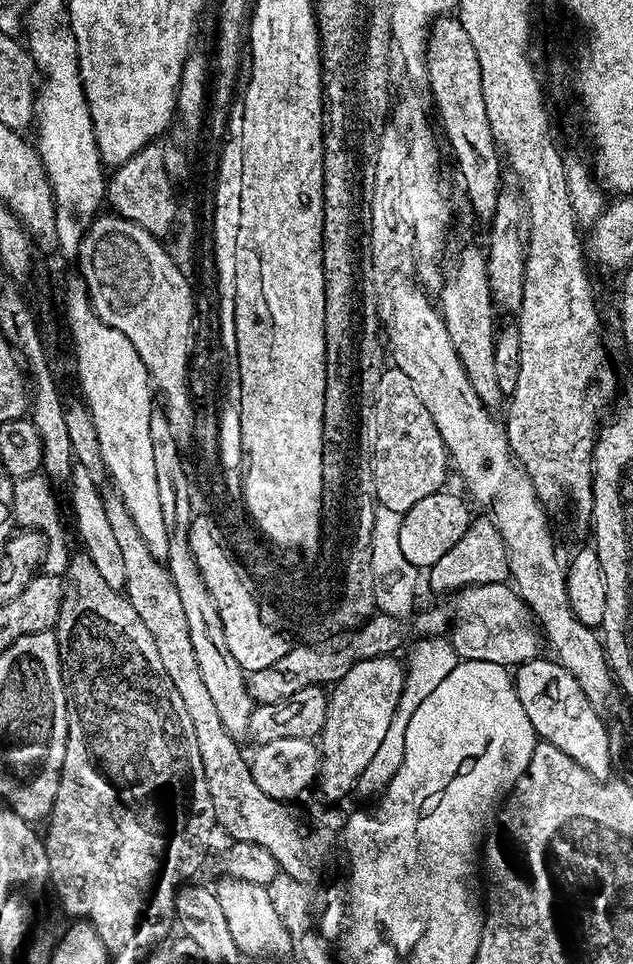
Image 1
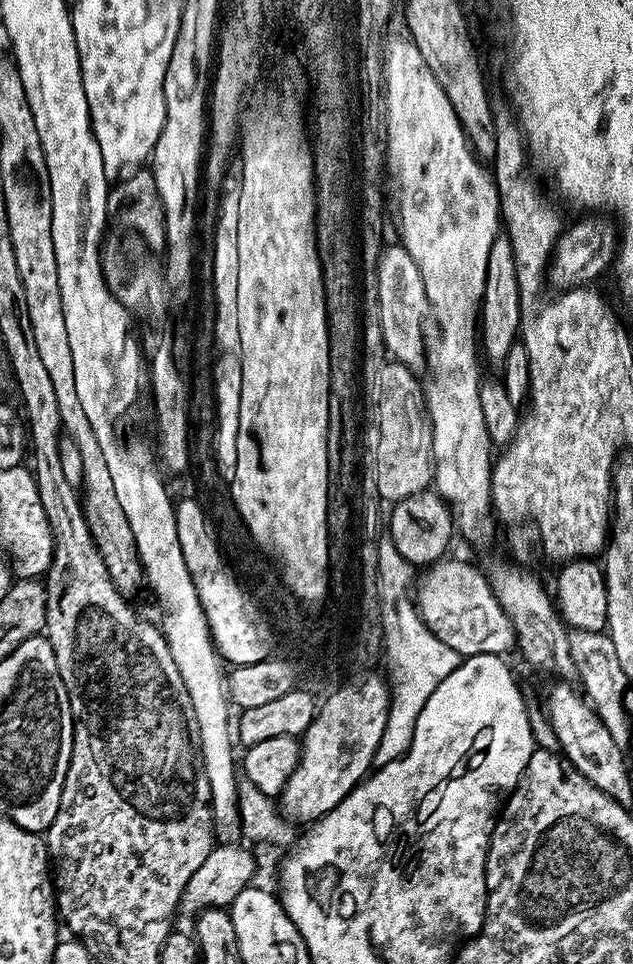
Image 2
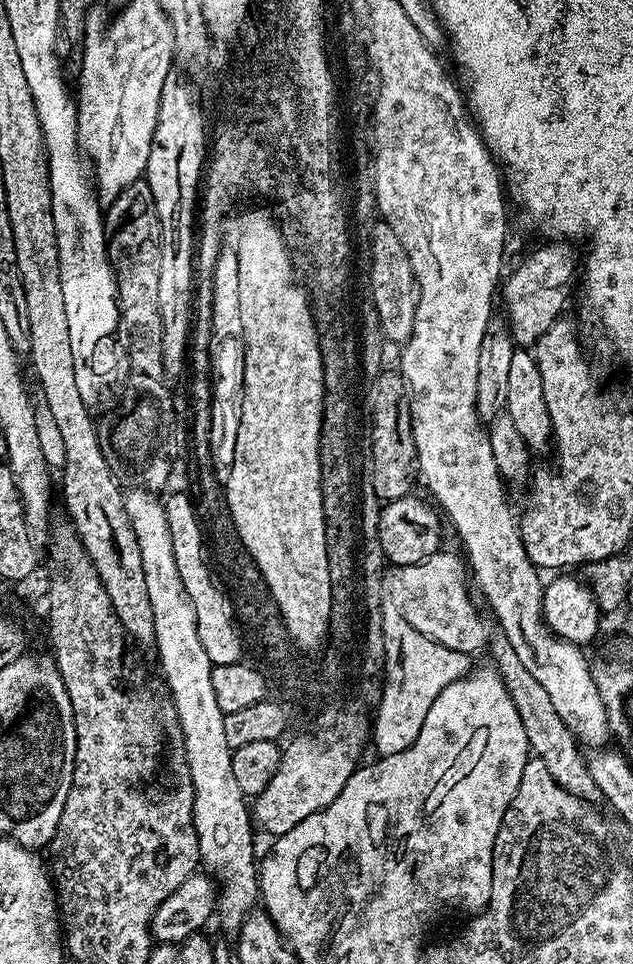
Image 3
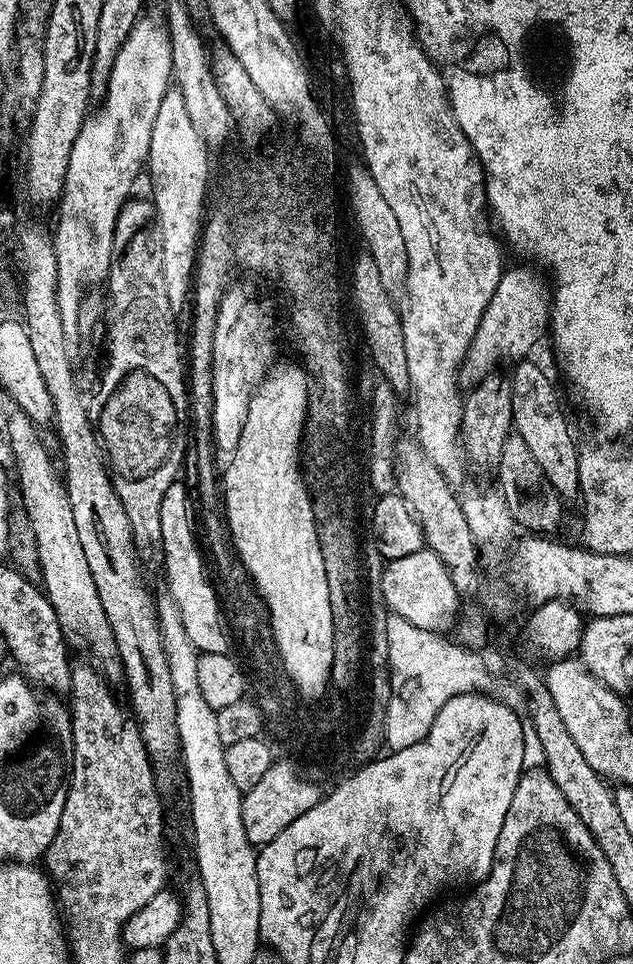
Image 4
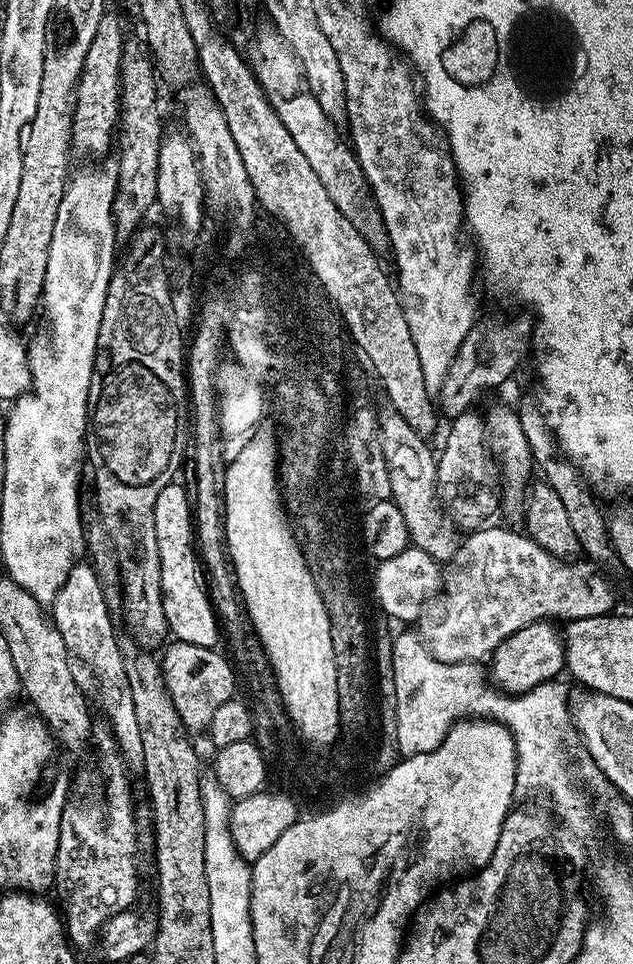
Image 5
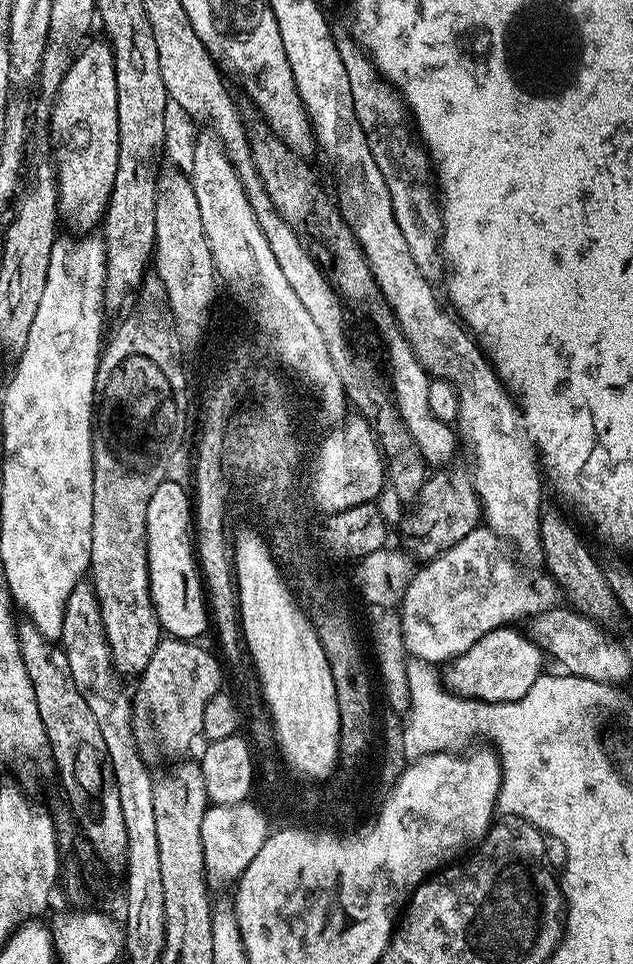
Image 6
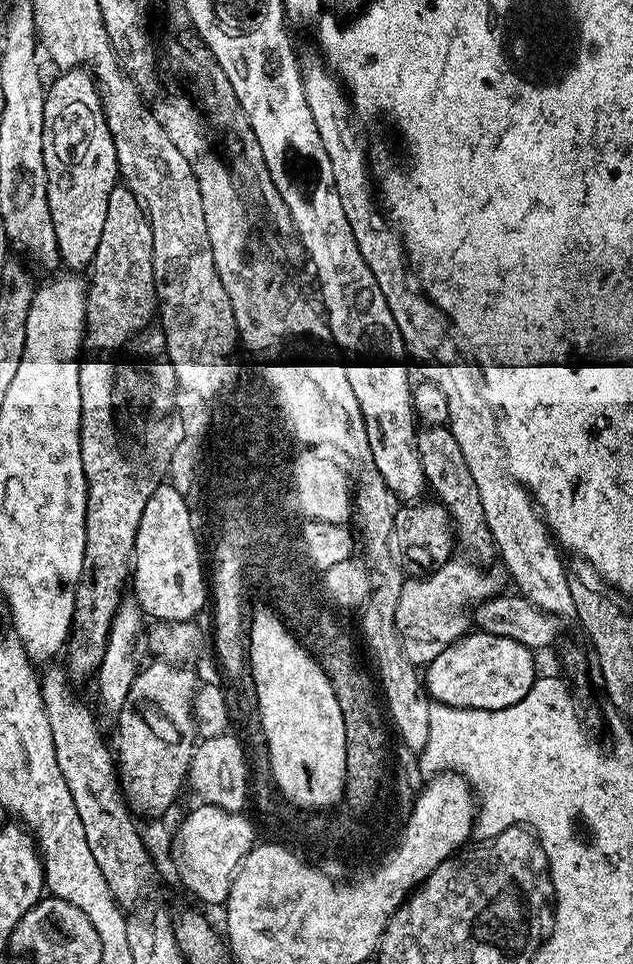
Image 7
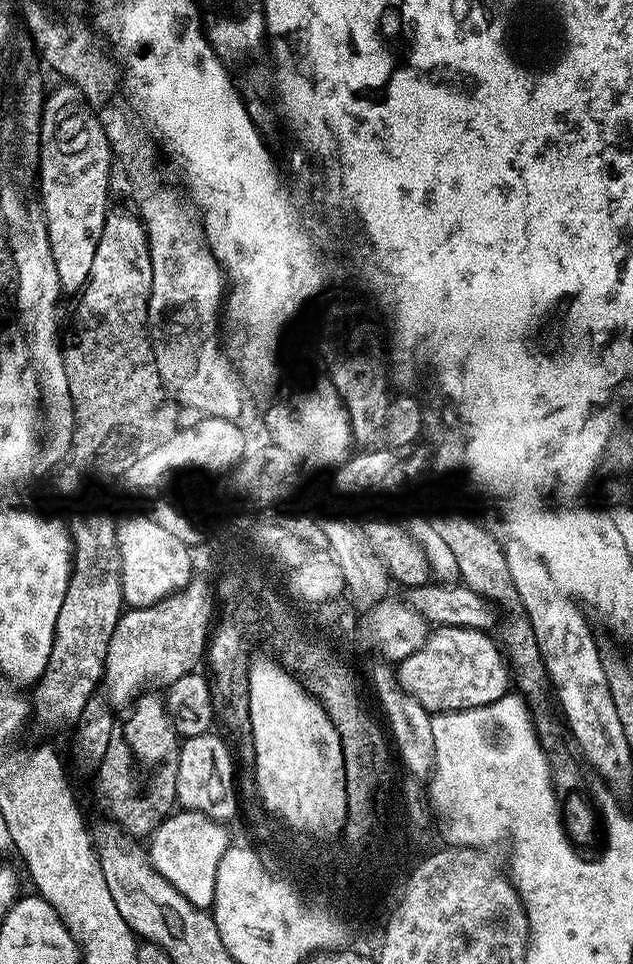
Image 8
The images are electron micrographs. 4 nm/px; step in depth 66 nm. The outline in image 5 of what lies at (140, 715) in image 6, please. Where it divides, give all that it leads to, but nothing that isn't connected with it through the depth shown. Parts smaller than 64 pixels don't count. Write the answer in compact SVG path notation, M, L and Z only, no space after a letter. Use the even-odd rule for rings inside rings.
M179 642L170 644L163 649L165 652L164 656L162 655L166 690L172 696L174 706L180 715L180 723L185 729L192 734L203 733L210 718L214 718L214 710L218 710L222 702L230 702L237 695L238 677L235 667L231 659L216 648L203 648Z

